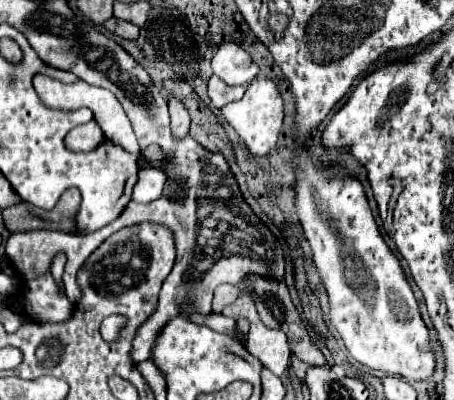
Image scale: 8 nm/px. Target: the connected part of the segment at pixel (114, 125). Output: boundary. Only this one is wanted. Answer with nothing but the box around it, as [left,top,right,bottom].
[34,74,140,152]

